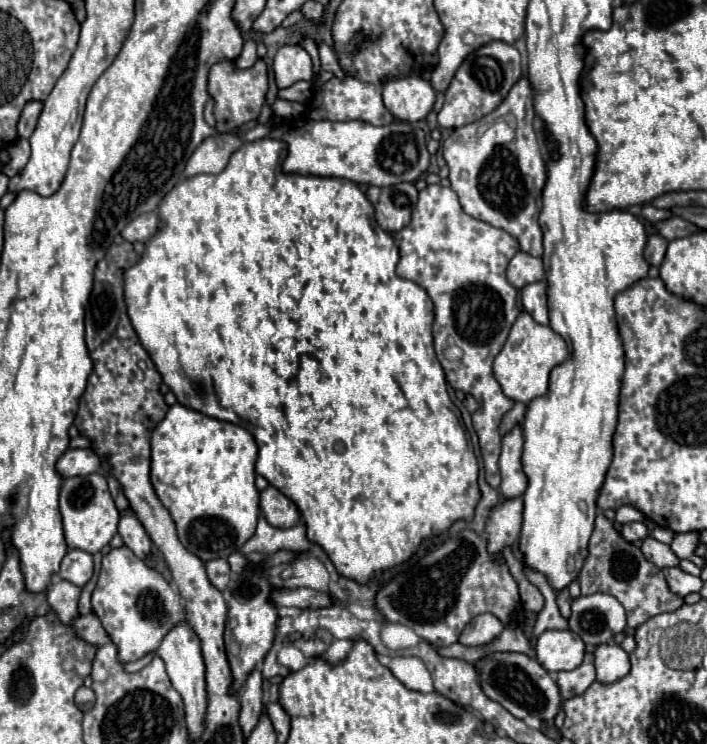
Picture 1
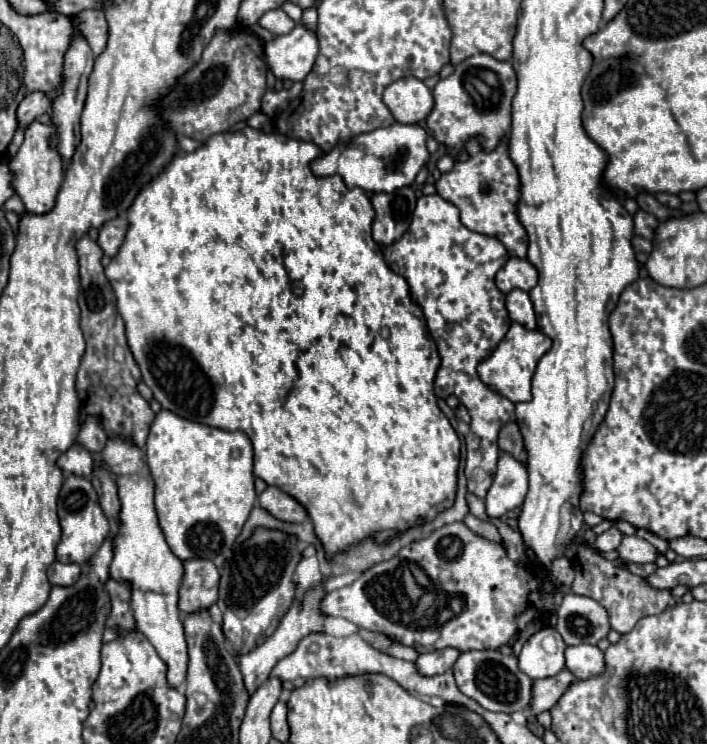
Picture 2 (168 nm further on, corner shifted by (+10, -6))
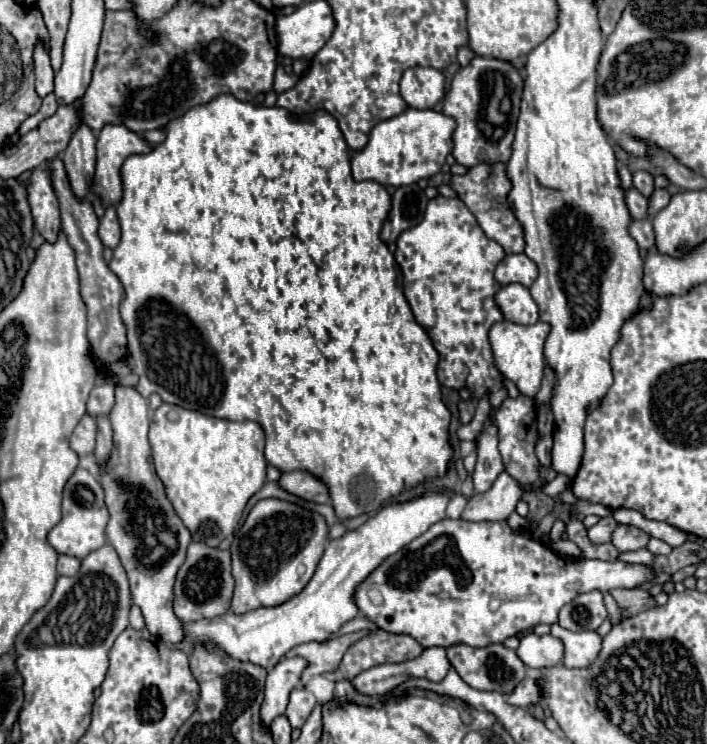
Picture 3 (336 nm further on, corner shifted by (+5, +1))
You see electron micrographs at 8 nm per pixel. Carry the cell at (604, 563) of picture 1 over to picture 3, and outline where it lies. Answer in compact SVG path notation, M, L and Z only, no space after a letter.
M618 588L618 590L612 590L610 592L618 606L622 608L622 614L626 618L630 616L636 616L640 610L648 610L654 606L654 600L648 596L646 590L624 590L624 588Z

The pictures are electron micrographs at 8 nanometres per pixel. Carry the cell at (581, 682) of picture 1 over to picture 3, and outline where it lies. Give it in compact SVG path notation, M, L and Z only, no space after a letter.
M528 670L526 678L506 696L508 704L512 706L520 706L520 708L526 708L530 704L536 704L542 700L542 694L540 694L540 688L536 684L536 674L532 670Z

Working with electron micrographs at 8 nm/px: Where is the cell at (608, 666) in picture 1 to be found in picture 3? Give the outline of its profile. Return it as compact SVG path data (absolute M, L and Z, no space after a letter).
M558 623L552 626L552 636L562 640L564 644L562 664L566 668L590 666L596 660L602 644L602 638L596 632L570 632Z

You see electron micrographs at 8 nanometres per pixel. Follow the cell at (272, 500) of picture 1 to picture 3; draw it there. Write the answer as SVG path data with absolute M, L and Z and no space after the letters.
M304 470L284 472L280 478L280 486L284 490L288 490L290 494L296 494L304 500L312 500L312 502L320 502L320 504L330 502L328 486L320 478L316 478L310 472L304 472Z

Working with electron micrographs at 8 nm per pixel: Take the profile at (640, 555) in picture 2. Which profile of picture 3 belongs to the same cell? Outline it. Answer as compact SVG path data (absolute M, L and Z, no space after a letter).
M618 524L616 530L612 532L612 544L618 552L646 548L648 540L650 540L650 536L646 532L642 532L640 528L634 528L634 526L626 526L626 524Z

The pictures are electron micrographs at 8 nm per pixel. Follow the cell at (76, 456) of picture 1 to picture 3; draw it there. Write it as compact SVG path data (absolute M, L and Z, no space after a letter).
M84 414L70 436L70 446L80 456L84 456L94 450L94 442L96 442L96 420L90 414Z

